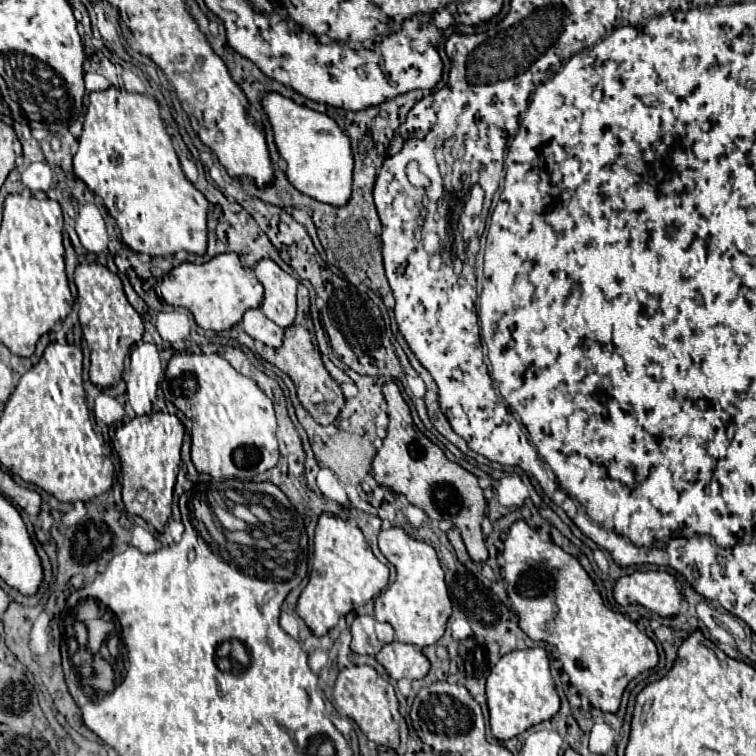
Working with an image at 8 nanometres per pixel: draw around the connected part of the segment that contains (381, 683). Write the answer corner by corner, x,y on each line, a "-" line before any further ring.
351,666
343,668
337,674
335,686
333,686
333,698
335,698
335,710
341,716
349,716
357,722
361,732
375,744
387,746
397,750
399,746
399,722
403,720
399,712
399,702
395,696
393,686
381,678
375,668
371,666

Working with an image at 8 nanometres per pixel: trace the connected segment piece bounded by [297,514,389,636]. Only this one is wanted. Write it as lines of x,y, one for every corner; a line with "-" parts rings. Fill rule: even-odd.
323,514
319,516
315,528
313,568
307,586
299,596
297,614
305,620
315,636
323,636
337,624
341,616
363,608
387,586
387,582
389,568
373,556
363,532
357,526
351,526
347,520

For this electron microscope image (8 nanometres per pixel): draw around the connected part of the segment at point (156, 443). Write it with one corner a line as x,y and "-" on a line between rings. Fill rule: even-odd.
153,412
149,416
137,416
131,422
119,426
115,431
114,449
121,461
123,470
123,504
129,514
141,516
157,532
163,532
172,513
173,492
181,465
181,446
183,442
183,424
175,414

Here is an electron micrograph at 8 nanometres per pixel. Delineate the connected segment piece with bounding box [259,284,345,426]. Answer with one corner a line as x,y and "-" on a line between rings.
303,284
297,286
297,302
299,302
299,310
295,316
295,322
291,326
285,328
285,336
283,336
283,344
281,348
269,348
263,346
261,348
261,358
267,360
269,364
277,366
279,370
283,370
295,384
297,388
297,398
301,402
301,406
323,426
331,424
335,420
335,416
339,414
341,406
343,406
343,394
339,390
339,384
329,376
329,372
325,370
323,362
321,362
321,354
315,342
315,334
313,334
313,324
309,318
309,292

